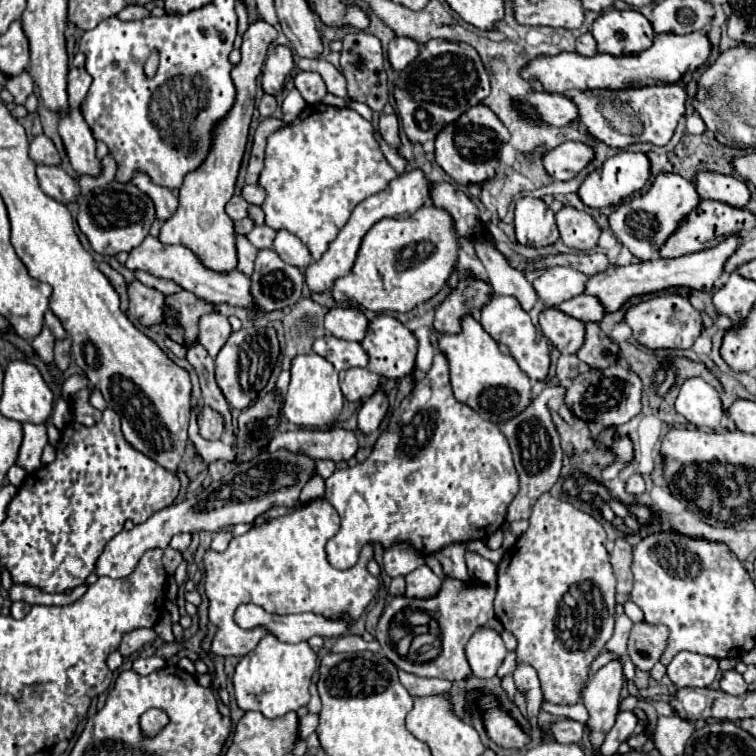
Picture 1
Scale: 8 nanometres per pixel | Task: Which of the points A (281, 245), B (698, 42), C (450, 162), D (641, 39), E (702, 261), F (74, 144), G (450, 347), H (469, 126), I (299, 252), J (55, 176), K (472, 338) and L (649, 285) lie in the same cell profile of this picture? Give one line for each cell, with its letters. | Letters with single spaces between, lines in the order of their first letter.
A I
B
C H
D
E L
F
G K
J

